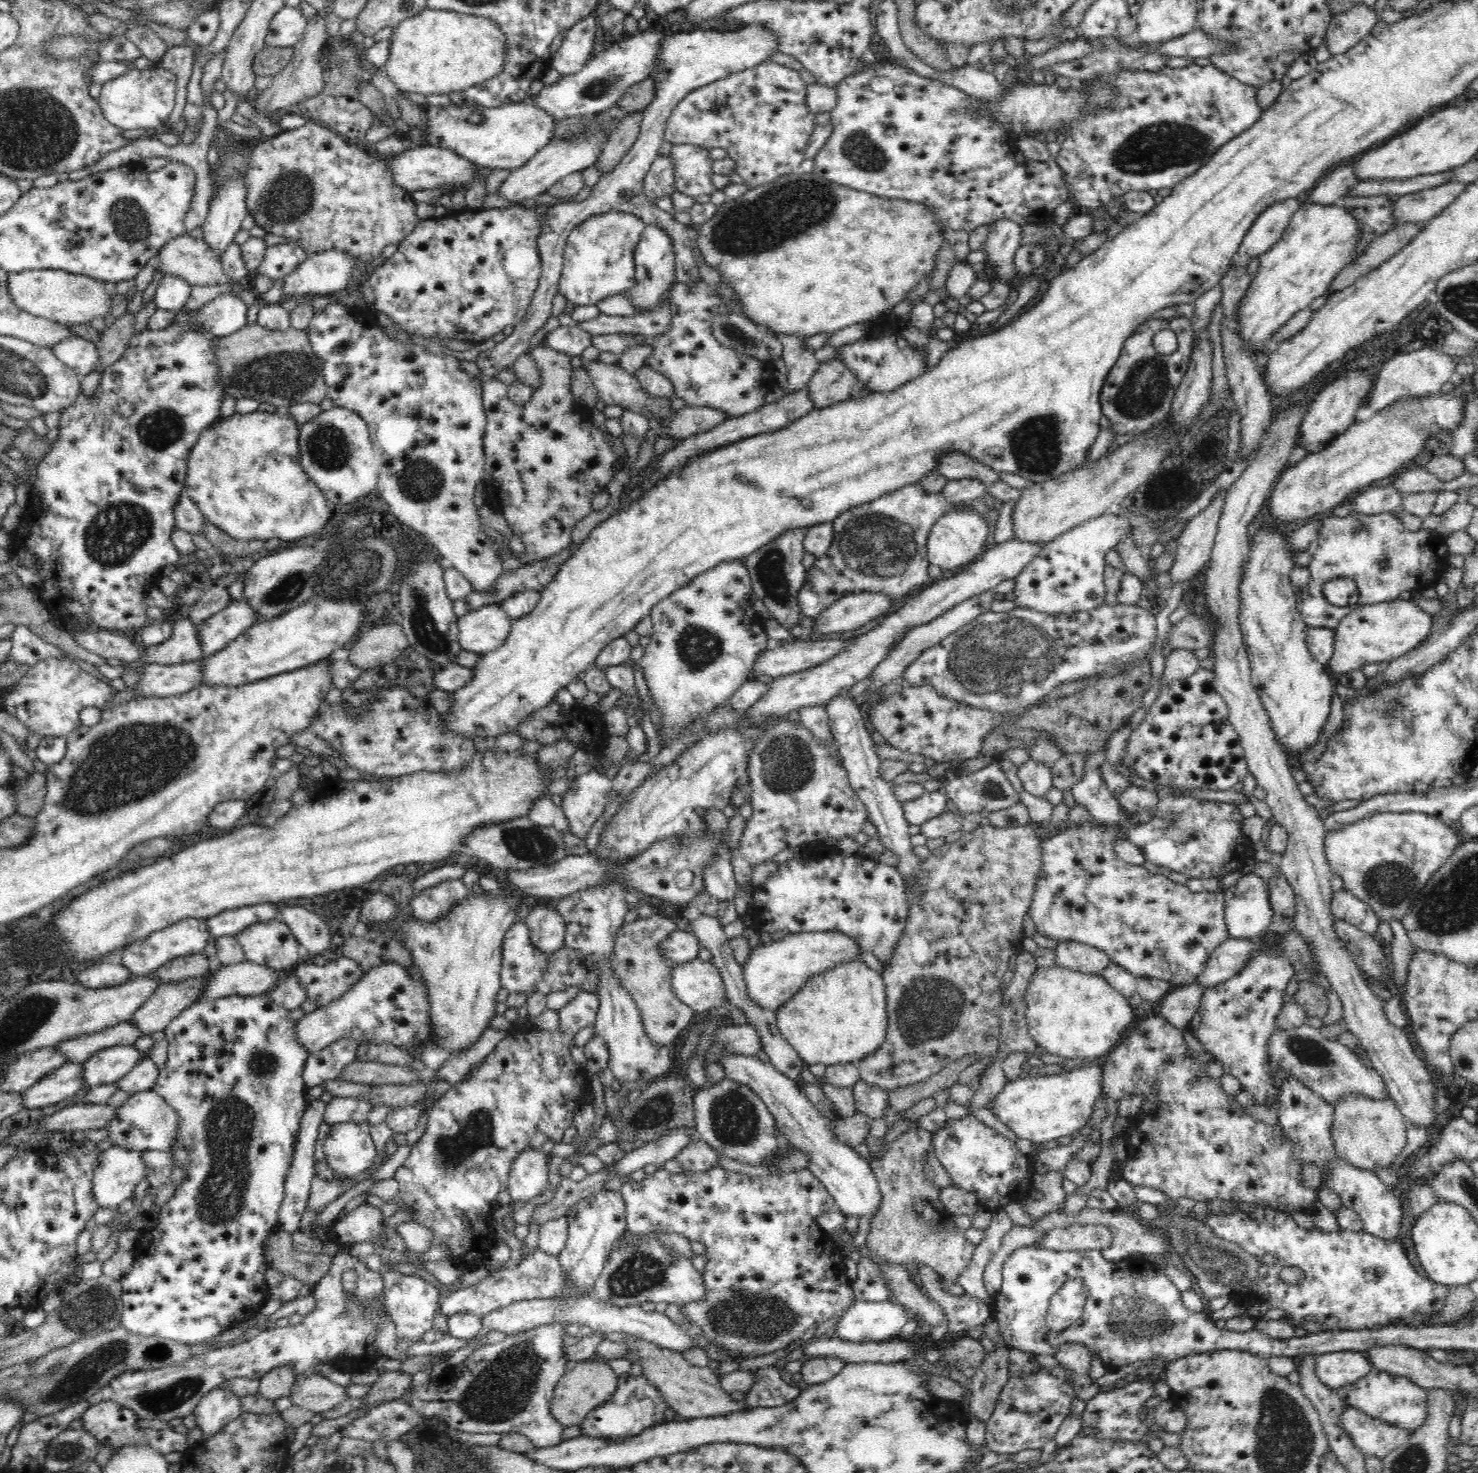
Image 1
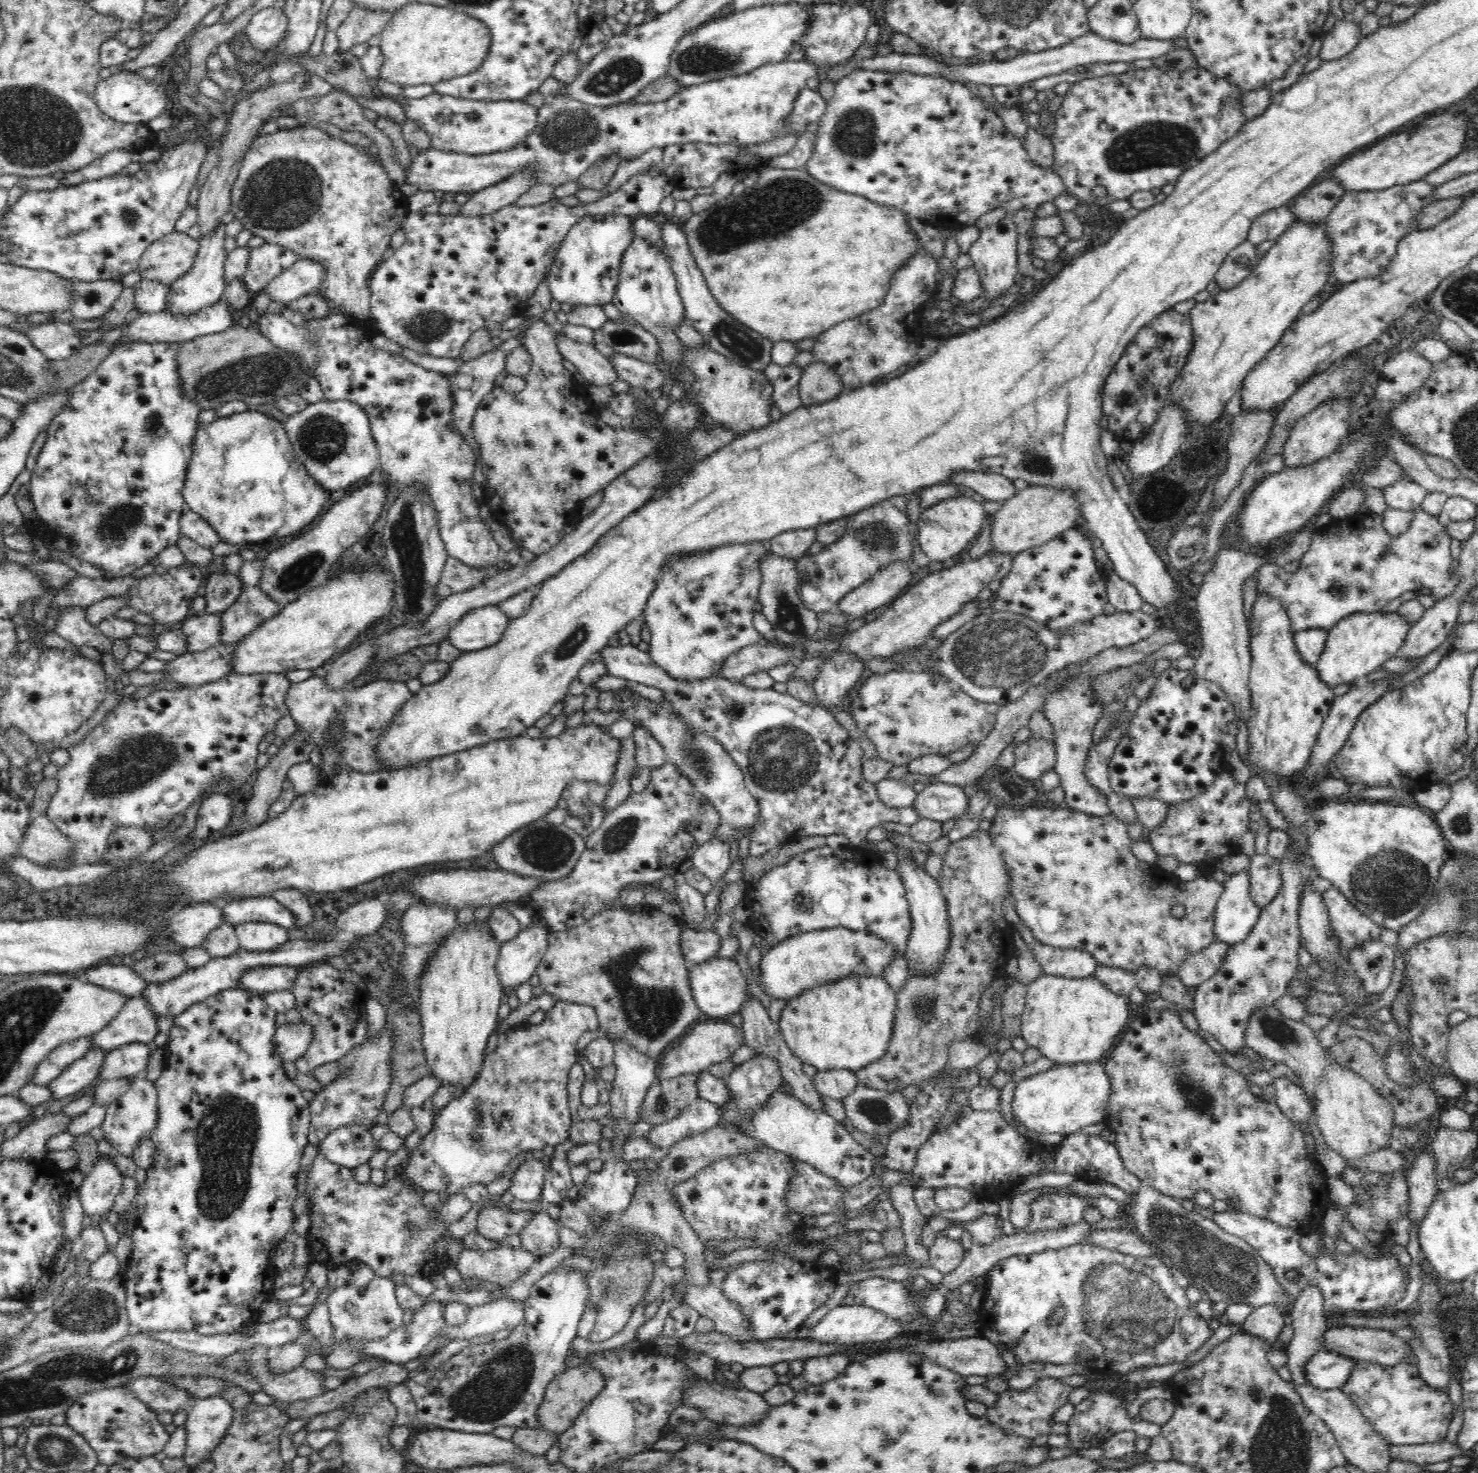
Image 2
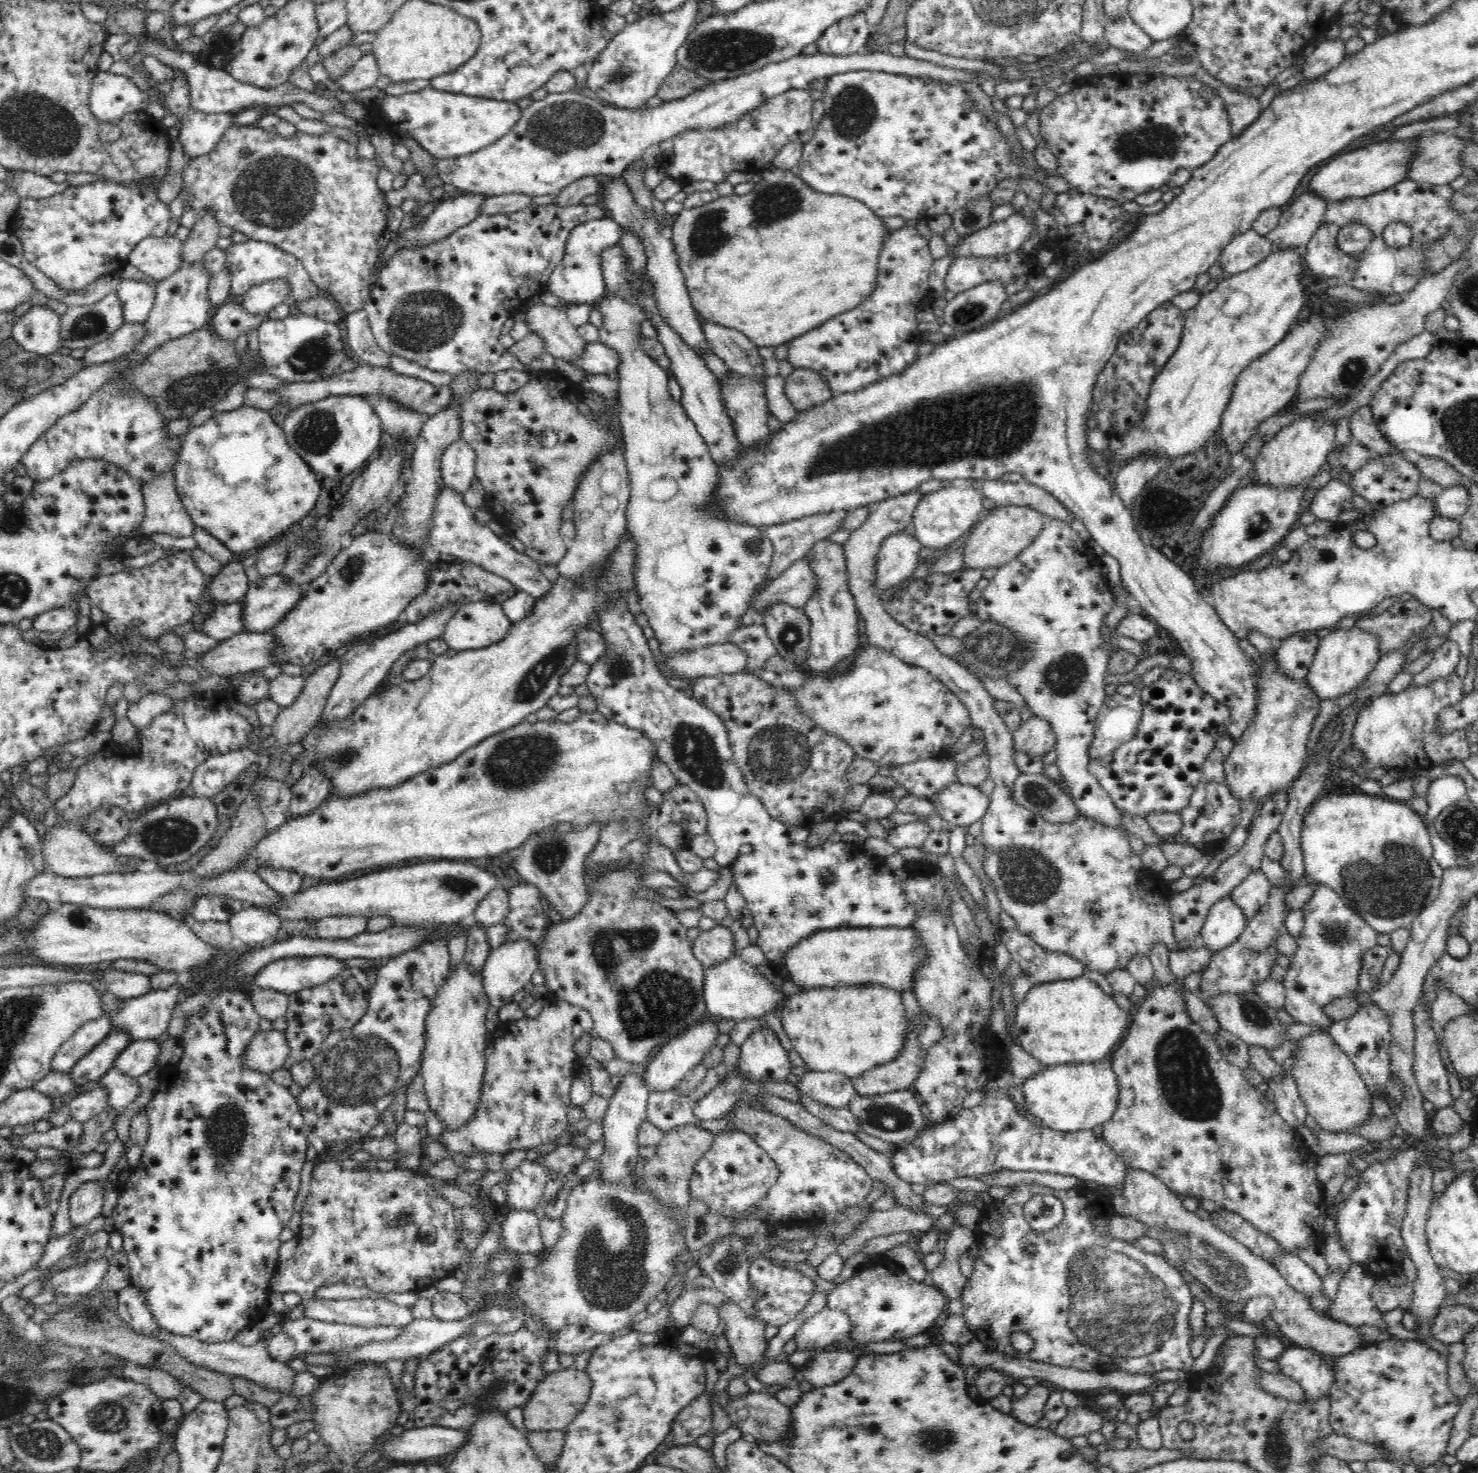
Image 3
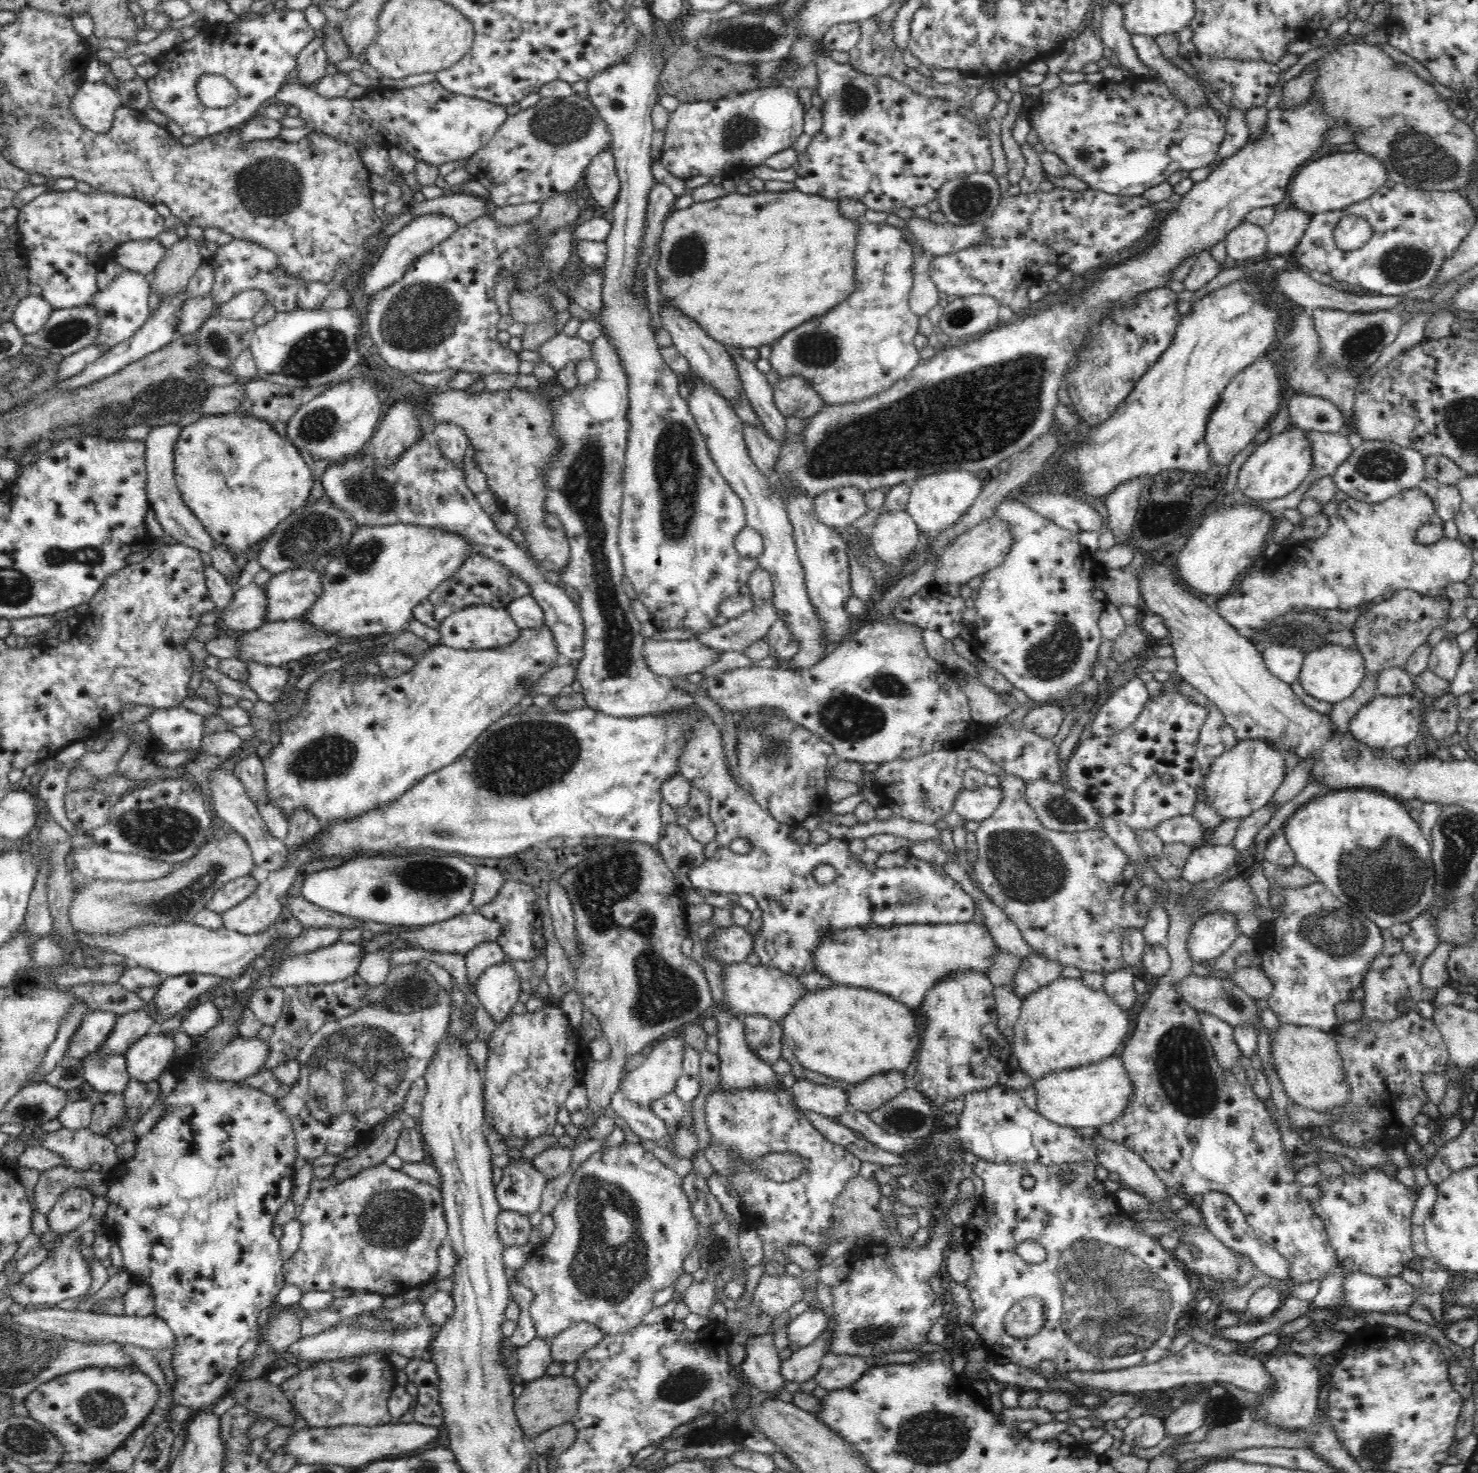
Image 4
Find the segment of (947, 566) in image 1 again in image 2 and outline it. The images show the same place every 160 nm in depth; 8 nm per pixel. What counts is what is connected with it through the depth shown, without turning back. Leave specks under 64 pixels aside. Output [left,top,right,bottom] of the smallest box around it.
[917,495,989,562]

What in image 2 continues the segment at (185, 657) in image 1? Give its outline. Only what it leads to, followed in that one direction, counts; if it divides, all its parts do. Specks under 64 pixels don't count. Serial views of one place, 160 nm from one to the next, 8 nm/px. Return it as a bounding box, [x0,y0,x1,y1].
[182,613,221,653]

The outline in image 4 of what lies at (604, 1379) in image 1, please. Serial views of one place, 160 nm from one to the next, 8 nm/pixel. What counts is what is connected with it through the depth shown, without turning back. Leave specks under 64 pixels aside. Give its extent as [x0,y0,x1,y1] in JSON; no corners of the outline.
[514,1375,580,1440]

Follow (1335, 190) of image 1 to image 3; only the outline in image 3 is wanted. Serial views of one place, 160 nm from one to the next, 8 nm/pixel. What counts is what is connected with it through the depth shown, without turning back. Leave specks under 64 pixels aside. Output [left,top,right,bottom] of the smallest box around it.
[1267,191,1326,248]

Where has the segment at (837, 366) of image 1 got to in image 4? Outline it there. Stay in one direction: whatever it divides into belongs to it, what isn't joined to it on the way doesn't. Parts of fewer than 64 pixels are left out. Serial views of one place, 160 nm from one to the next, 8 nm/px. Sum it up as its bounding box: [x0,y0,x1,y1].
[772,375,825,419]

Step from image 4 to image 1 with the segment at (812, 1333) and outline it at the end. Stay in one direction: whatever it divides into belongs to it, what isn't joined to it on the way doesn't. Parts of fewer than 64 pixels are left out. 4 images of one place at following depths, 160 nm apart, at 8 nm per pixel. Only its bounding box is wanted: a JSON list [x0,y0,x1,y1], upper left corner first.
[835,1300,910,1343]

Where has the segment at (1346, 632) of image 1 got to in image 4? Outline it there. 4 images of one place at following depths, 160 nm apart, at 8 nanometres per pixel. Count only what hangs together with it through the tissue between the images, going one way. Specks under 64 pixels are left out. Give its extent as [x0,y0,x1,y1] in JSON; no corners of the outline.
[1299,643,1368,705]

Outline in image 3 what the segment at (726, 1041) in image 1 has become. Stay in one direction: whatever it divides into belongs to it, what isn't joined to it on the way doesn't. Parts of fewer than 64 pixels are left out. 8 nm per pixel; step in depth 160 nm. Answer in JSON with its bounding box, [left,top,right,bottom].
[644,1022,719,1092]

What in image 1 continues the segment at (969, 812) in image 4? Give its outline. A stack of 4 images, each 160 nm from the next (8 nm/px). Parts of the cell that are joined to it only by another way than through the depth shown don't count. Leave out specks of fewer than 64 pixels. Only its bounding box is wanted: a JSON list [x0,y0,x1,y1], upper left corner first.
[902,788,950,826]

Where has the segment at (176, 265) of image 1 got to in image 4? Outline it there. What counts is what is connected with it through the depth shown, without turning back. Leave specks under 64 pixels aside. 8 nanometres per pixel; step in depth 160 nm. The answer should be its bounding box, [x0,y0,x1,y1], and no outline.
[114,237,164,277]

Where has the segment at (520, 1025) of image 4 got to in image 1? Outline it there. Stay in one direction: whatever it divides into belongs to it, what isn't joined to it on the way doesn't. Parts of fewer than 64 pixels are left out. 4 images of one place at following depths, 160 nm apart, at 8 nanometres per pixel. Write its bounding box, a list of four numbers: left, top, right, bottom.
[395,992,600,1270]

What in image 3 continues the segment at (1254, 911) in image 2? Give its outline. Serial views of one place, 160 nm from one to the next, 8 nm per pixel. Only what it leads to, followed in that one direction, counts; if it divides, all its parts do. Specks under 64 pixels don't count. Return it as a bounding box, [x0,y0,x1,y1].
[1200,894,1246,953]

